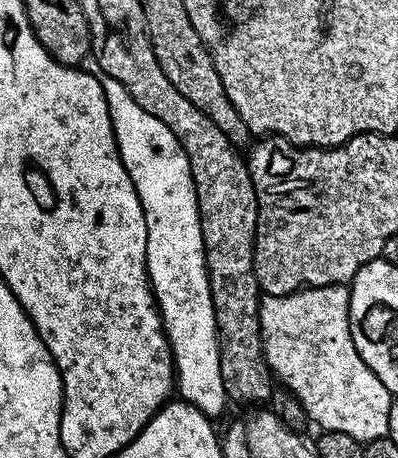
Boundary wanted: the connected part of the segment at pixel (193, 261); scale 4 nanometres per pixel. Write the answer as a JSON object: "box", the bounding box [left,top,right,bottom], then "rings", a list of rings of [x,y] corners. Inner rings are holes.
{"box":[84,58,227,418],"rings":[[[89,58],[84,61],[84,71],[97,77],[103,86],[103,94],[107,98],[107,106],[113,123],[113,133],[117,139],[117,149],[123,158],[123,166],[139,194],[139,202],[147,218],[147,274],[149,284],[153,288],[153,298],[161,313],[161,326],[165,330],[165,339],[173,355],[175,388],[180,399],[186,404],[195,406],[203,415],[218,418],[225,412],[227,397],[223,386],[223,374],[219,370],[219,342],[217,341],[217,323],[213,299],[209,289],[209,272],[205,268],[205,243],[201,233],[199,206],[195,194],[195,182],[191,178],[191,166],[183,146],[171,134],[171,130],[155,114],[147,114],[131,94],[115,78],[101,71],[99,62]]]}

